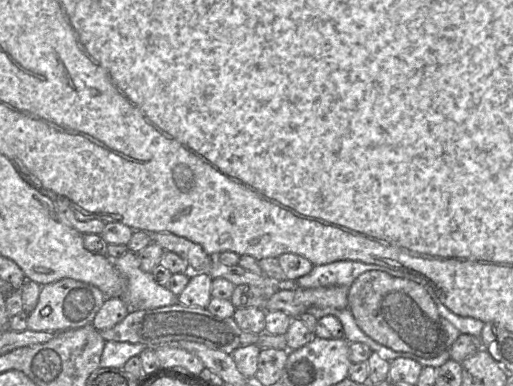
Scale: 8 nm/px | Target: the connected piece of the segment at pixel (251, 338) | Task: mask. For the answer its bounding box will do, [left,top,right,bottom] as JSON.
[99,303,259,354]

